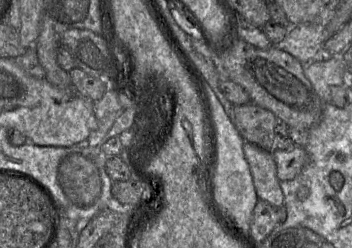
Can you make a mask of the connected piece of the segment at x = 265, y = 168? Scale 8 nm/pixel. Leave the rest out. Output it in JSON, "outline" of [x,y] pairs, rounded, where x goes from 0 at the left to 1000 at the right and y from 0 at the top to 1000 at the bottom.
{"outline":[[[707,573],[693,577],[690,613],[713,685],[733,802],[750,806],[776,835],[804,831],[807,786],[773,613]]]}

